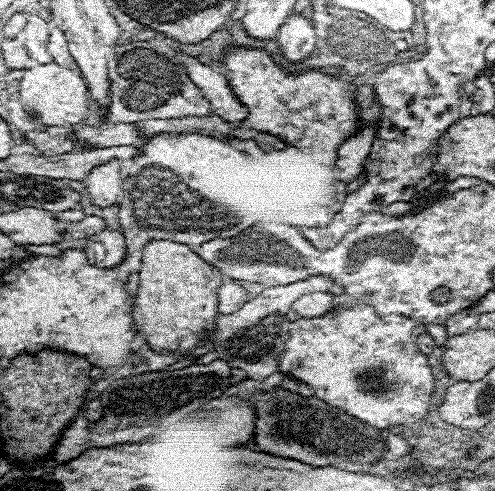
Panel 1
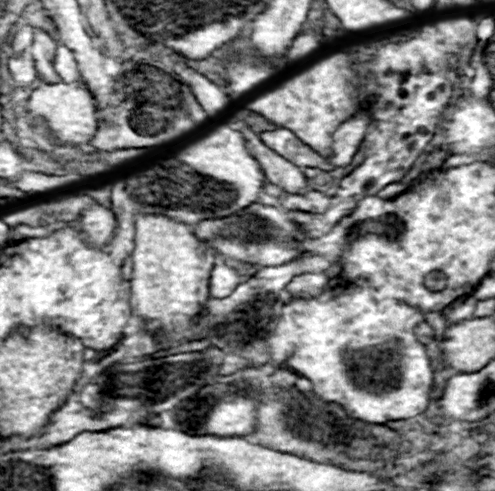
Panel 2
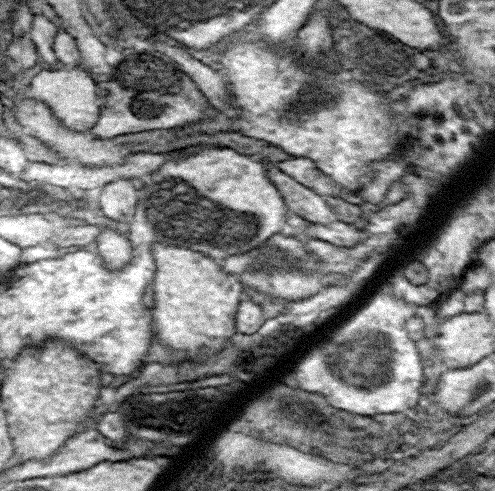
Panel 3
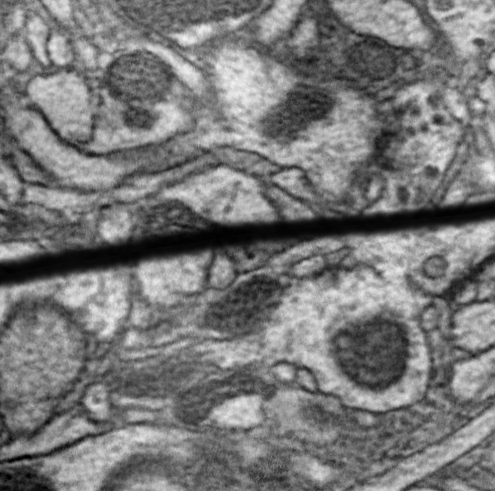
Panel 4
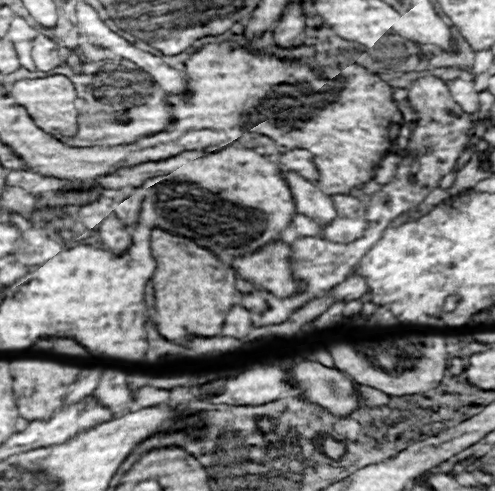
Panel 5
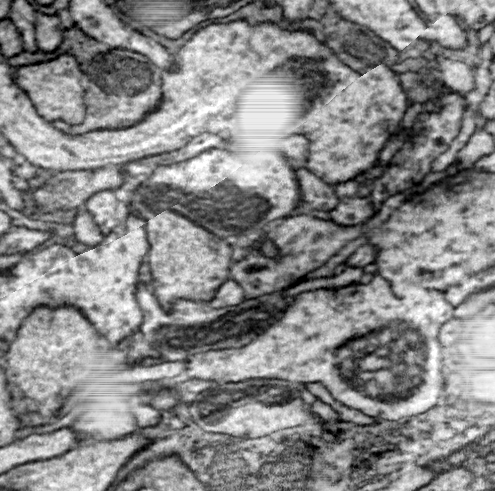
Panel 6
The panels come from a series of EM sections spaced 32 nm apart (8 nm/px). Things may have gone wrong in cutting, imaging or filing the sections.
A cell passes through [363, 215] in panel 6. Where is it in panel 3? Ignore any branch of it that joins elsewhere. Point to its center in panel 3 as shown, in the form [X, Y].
[339, 234]

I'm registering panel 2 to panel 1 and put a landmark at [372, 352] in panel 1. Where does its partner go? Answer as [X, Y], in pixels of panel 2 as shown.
[368, 341]

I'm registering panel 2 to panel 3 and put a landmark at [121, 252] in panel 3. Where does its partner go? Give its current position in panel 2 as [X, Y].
[104, 224]

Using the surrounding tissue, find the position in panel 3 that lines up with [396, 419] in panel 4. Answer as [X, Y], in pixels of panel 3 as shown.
[385, 422]

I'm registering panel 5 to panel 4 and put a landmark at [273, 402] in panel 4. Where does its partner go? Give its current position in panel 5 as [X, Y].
[289, 373]

